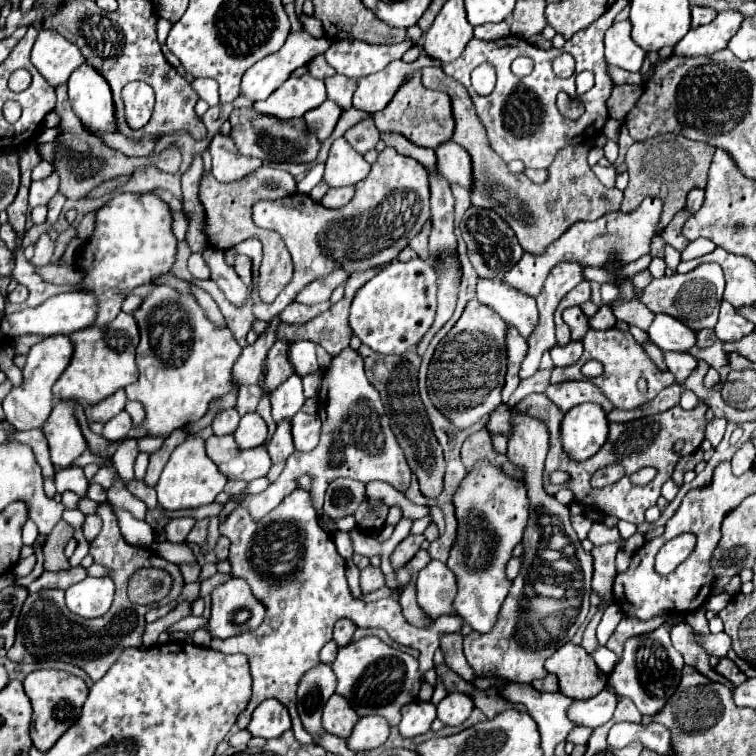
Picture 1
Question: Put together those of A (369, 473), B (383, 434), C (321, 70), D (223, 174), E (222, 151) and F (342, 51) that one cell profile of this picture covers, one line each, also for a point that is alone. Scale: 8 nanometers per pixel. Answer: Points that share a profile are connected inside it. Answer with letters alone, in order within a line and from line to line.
A B
C
D E
F

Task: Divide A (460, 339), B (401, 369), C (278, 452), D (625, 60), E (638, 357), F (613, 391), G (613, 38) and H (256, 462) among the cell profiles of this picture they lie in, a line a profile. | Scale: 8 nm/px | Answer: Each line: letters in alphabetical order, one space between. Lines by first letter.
A
B
C
D G
E F
H

